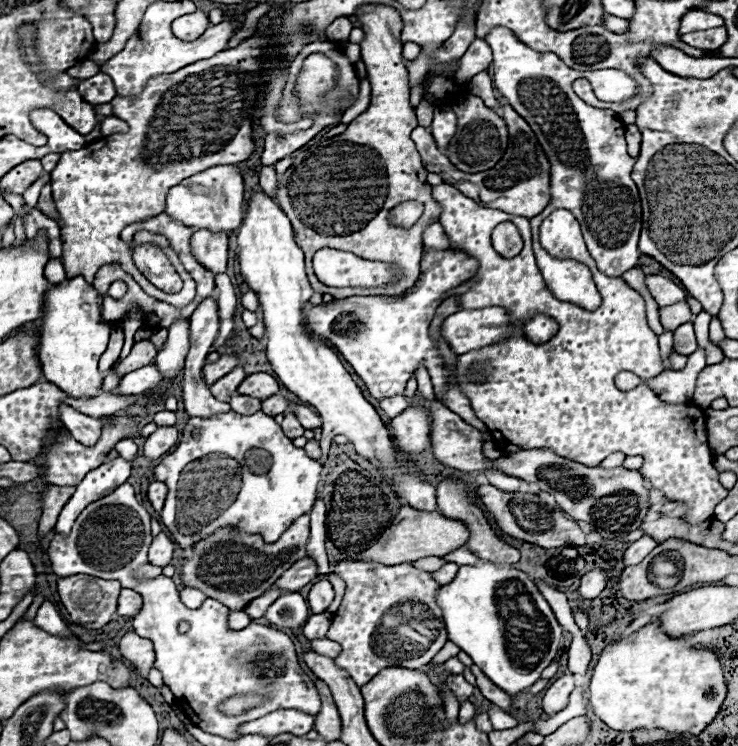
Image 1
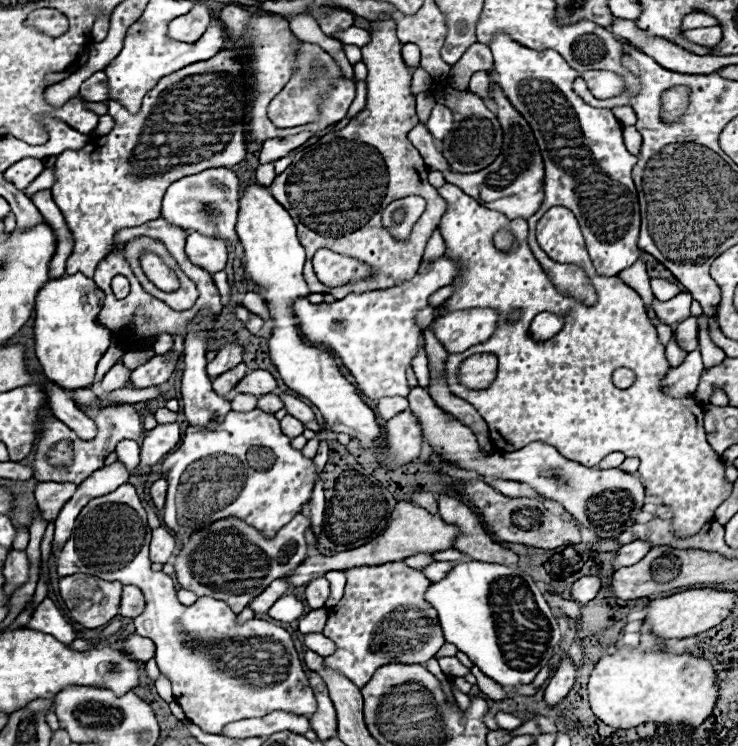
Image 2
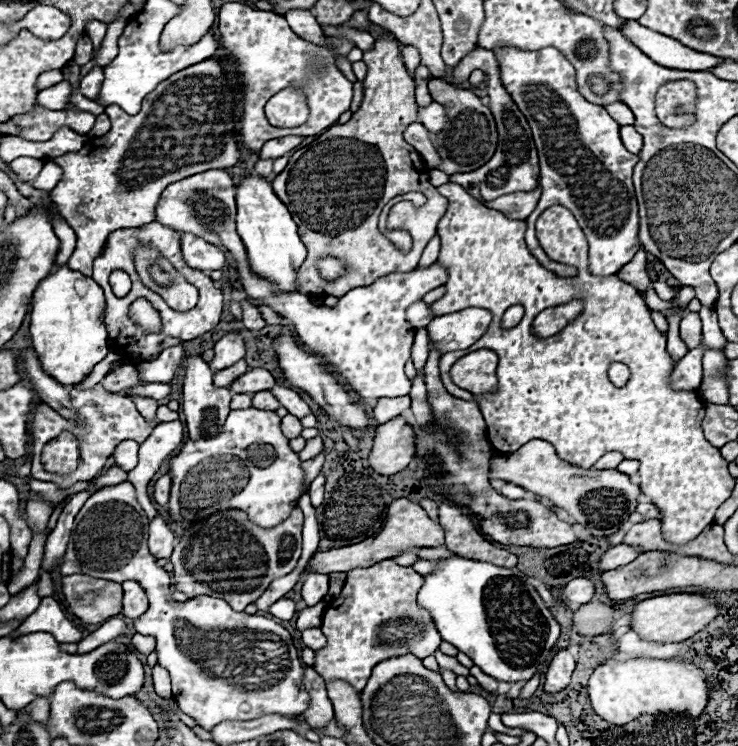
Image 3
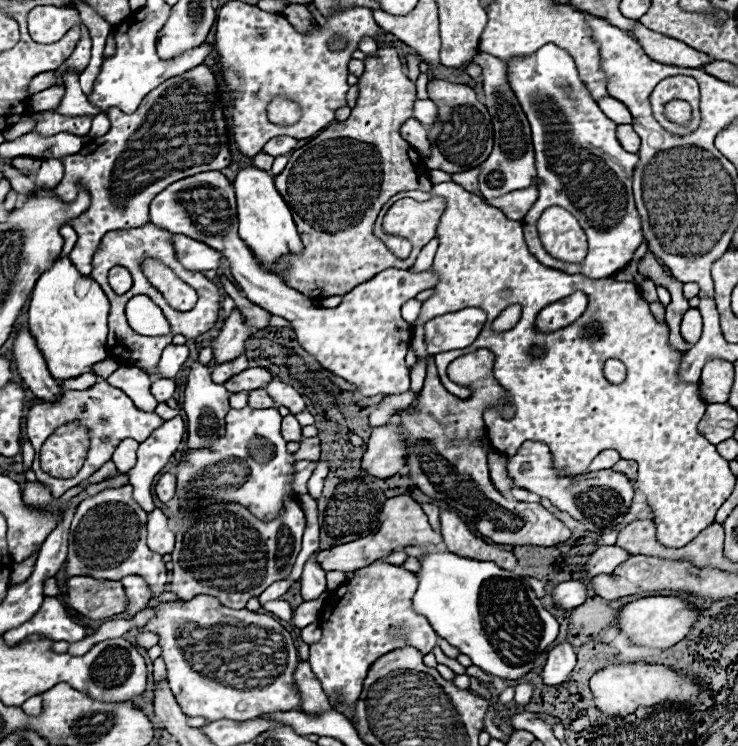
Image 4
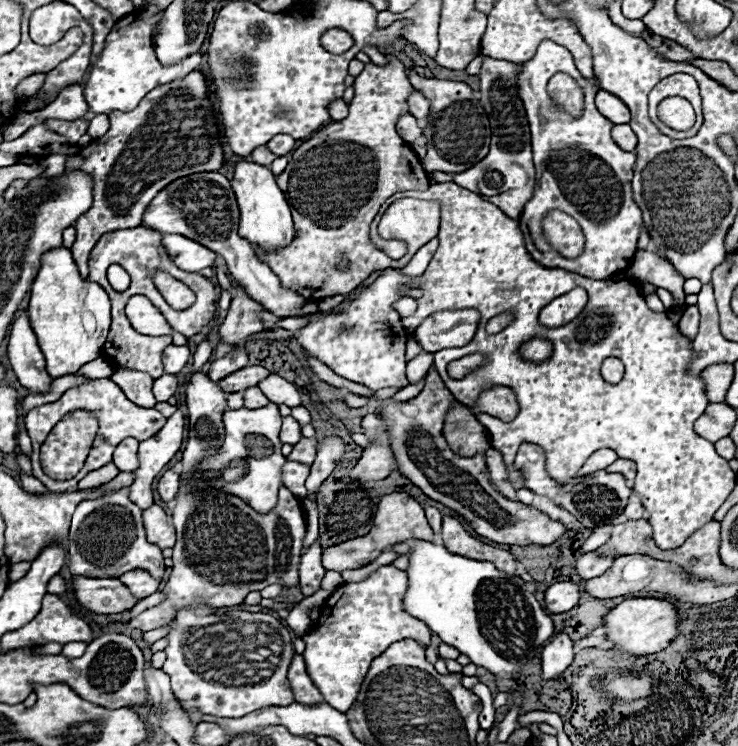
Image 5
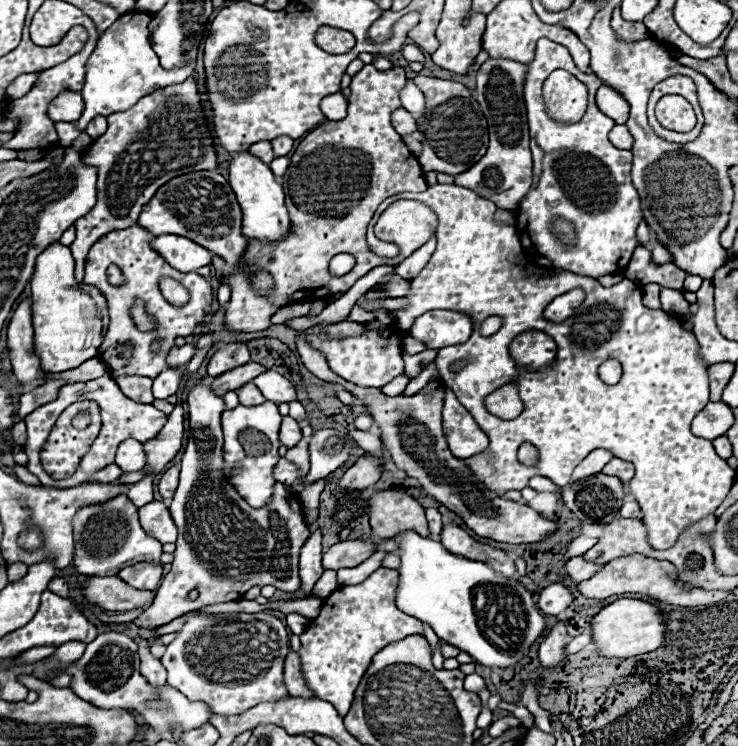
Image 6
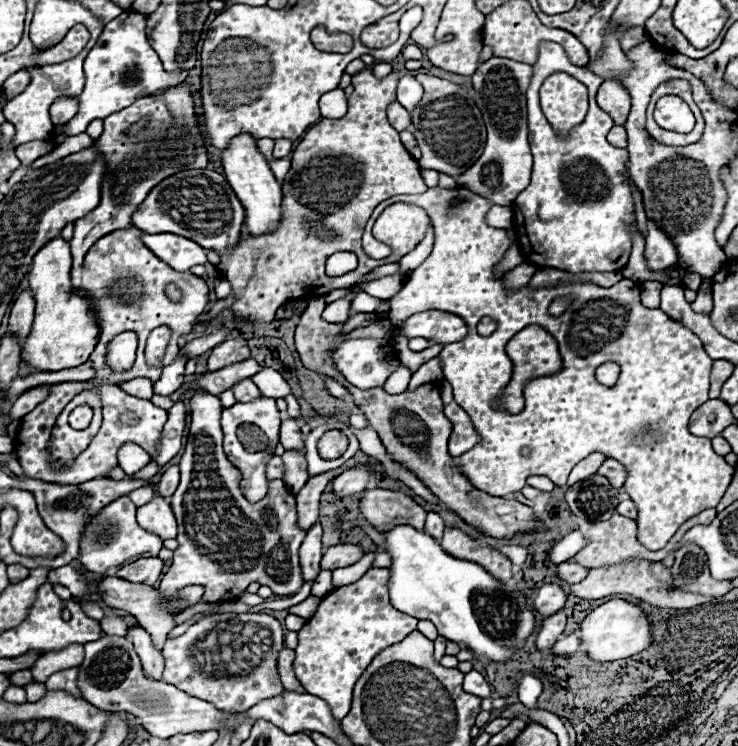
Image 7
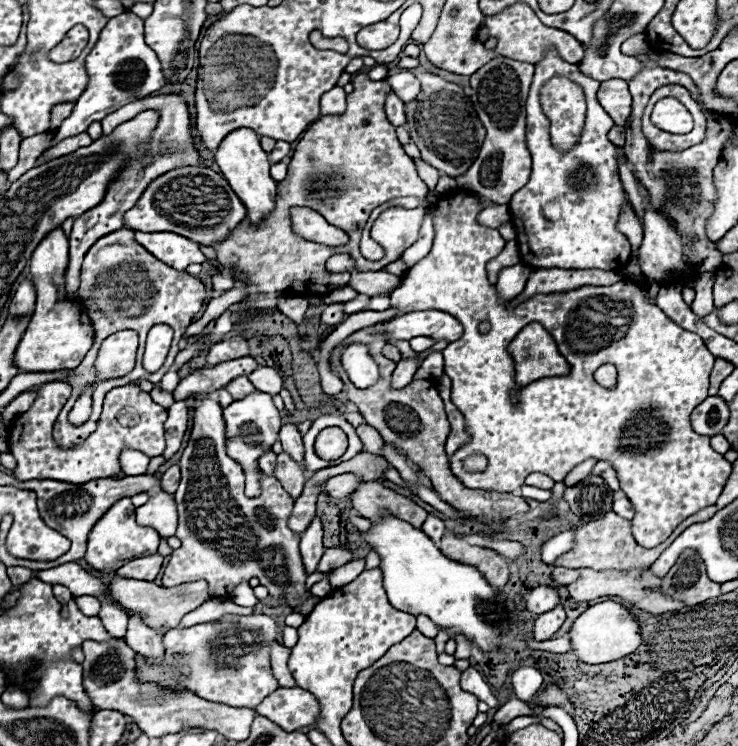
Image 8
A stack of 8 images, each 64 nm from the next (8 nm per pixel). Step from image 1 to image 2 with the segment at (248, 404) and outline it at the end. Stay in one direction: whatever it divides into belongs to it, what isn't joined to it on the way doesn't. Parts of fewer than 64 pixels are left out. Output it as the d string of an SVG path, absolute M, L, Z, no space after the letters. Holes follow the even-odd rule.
M236 394L232 398L232 408L236 408L238 412L248 412L248 410L256 408L256 396L252 396L252 394Z

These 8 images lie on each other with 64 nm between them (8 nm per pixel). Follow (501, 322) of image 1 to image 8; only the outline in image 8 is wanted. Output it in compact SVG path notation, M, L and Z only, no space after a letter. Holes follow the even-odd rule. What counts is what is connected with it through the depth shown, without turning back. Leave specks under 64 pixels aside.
M420 310L396 316L384 324L384 336L388 342L410 340L414 336L430 336L434 340L458 340L462 336L462 324L440 310Z

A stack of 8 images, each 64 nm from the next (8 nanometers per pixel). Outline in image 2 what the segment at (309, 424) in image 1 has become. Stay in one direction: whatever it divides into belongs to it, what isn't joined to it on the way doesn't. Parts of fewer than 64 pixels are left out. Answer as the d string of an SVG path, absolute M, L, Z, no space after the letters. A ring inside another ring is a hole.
M280 392L278 394L282 400L284 400L284 408L288 410L288 414L296 416L300 422L310 422L314 420L314 412L310 406L306 406L302 400L298 400L296 396L288 394L288 392Z

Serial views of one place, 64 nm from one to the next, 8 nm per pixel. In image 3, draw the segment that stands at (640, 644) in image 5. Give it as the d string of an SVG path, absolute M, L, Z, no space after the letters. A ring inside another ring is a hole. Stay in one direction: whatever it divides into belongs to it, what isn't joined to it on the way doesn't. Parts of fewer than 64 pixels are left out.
M668 594L668 596L654 596L638 602L632 610L632 622L630 628L646 642L660 642L660 644L672 644L682 642L694 636L696 632L704 630L704 626L718 616L720 606L710 596L698 596L698 594Z

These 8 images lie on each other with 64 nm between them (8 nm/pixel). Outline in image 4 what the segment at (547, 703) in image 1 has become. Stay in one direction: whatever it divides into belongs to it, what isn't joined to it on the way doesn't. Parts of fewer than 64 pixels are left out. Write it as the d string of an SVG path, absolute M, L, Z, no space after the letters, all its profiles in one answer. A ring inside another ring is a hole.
M562 642L554 648L550 648L548 654L546 654L546 666L542 670L544 684L558 686L558 684L566 682L574 664L576 664L576 652L574 652L572 644Z

